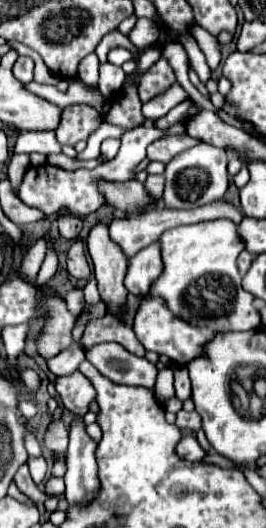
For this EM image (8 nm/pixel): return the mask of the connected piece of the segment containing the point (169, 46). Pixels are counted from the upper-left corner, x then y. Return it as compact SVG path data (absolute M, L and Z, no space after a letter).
M178 42L163 44L162 56L169 62L174 70L178 83L185 89L185 91L187 91L192 101L195 101L195 103L201 105L204 109L217 111L227 123L239 127L239 125L237 125L235 121L231 121L231 119L227 117L227 114L221 109L215 108L210 98L203 96L191 83L188 76L188 70L190 67L189 60L182 44Z

